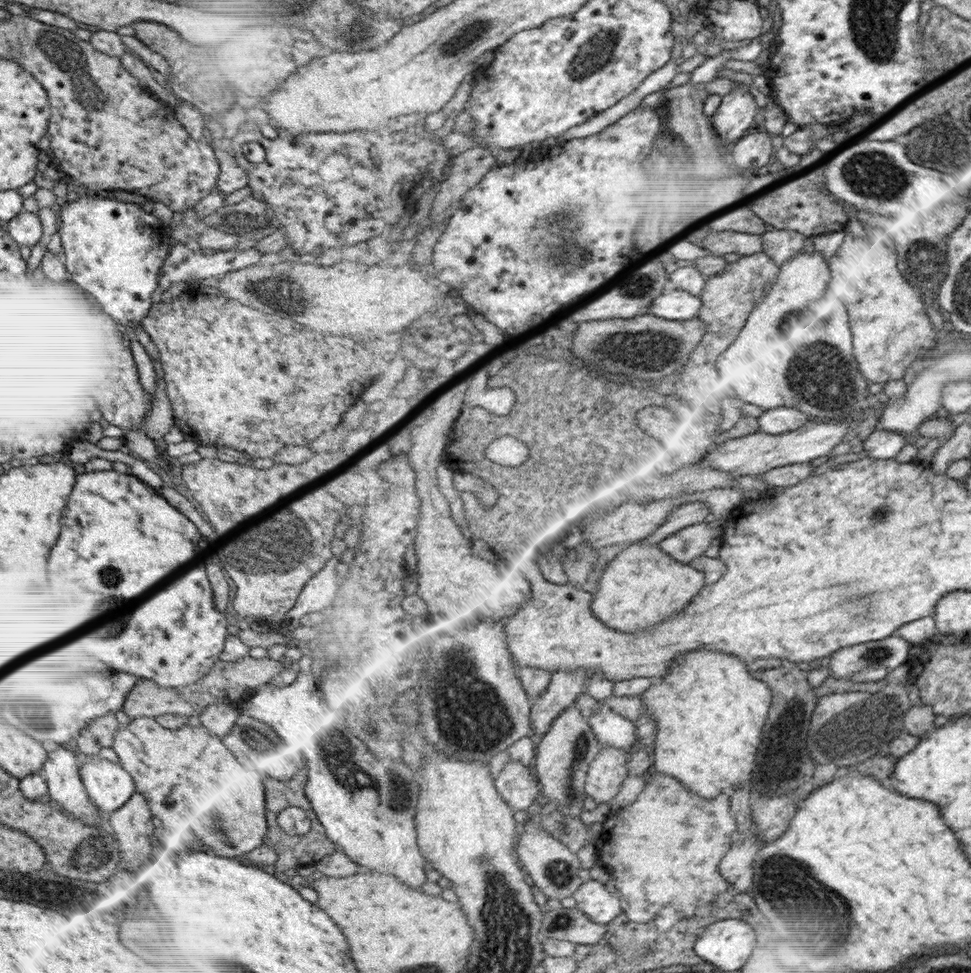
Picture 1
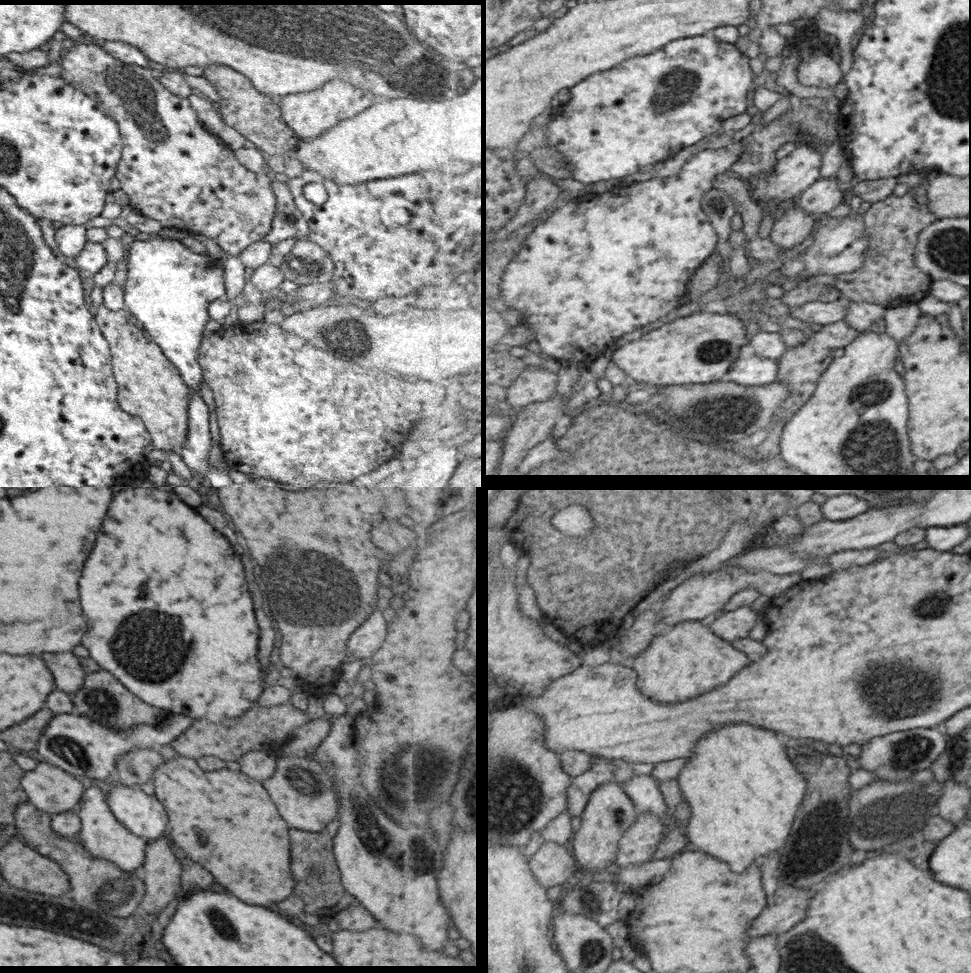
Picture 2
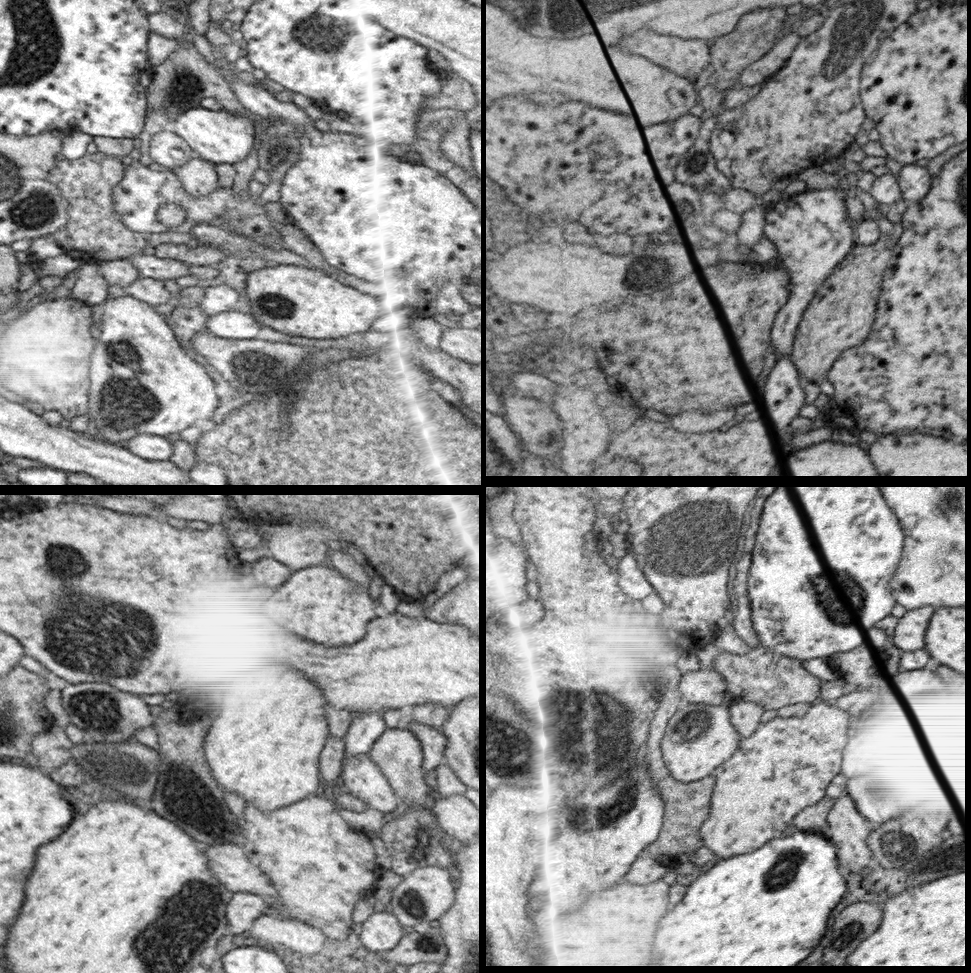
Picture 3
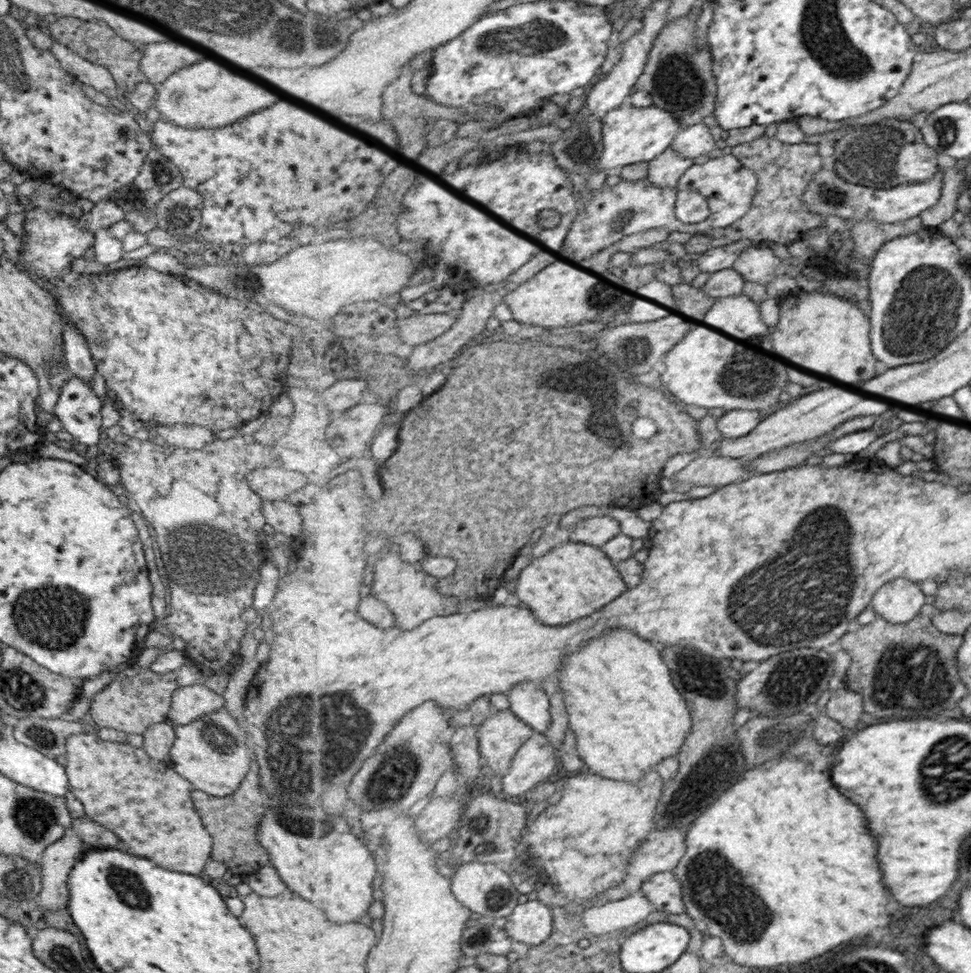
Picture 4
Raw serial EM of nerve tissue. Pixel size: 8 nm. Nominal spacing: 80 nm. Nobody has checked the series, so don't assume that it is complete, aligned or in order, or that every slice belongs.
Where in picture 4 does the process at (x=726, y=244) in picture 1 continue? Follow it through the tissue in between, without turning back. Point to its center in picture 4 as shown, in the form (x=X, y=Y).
(x=715, y=260)

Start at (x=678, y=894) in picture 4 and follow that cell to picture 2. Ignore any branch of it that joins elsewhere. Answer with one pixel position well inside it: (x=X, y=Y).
(x=764, y=951)

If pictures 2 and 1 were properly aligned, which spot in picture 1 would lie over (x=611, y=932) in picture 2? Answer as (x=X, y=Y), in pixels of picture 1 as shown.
(x=581, y=857)

